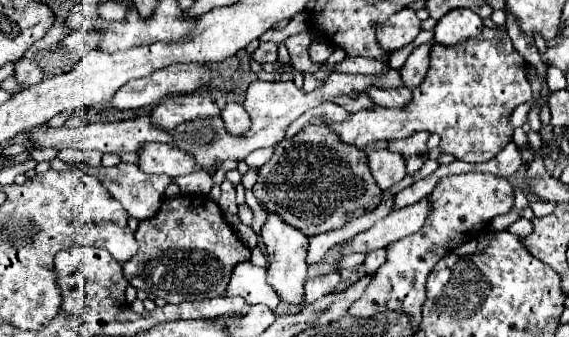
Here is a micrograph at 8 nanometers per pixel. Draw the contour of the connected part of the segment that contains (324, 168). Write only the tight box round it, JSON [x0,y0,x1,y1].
[253,121,383,237]

